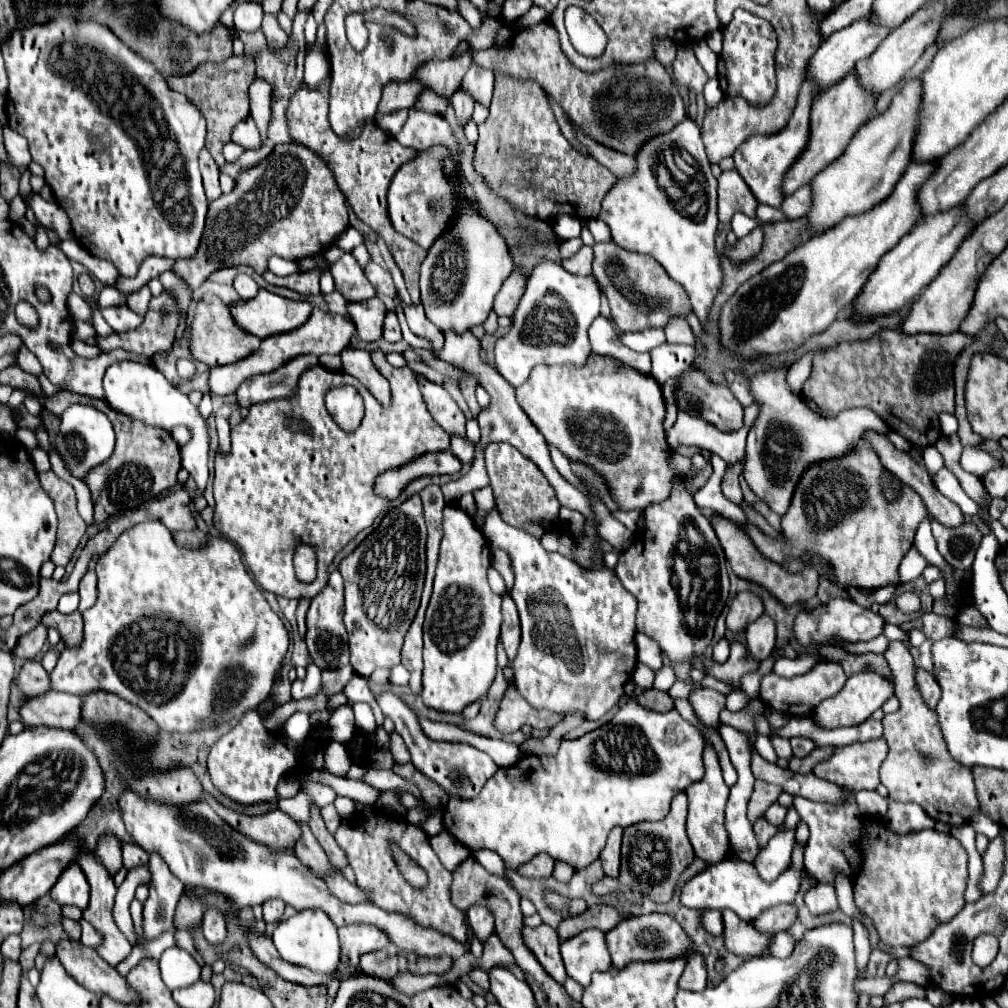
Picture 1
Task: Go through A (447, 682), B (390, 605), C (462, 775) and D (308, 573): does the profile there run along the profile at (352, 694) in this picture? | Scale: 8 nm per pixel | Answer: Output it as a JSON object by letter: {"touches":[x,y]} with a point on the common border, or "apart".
{"A":"apart","B":{"touches":[360,675]},"C":{"touches":[378,705]},"D":"apart"}

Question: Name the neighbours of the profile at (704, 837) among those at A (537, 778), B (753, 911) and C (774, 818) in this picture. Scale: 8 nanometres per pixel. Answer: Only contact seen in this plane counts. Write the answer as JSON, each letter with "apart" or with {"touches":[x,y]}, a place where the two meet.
{"A":{"touches":[703,767]},"B":{"touches":[720,860]},"C":"apart"}

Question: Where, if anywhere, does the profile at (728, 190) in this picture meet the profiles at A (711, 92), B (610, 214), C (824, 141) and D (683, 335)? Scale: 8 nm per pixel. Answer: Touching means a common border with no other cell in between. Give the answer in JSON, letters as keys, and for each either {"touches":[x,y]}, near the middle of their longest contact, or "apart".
{"A":"apart","B":{"touches":[717,202]},"C":"apart","D":"apart"}

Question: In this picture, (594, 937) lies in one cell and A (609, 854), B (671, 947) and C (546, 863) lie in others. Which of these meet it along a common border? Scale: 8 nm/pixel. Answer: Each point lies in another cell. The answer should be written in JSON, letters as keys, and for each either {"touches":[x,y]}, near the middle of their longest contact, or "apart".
{"A":"apart","B":{"touches":[608,950]},"C":"apart"}

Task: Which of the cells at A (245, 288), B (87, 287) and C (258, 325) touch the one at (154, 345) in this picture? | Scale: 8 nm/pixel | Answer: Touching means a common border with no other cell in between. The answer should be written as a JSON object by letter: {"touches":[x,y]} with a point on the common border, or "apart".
{"A":"apart","B":"apart","C":"apart"}

